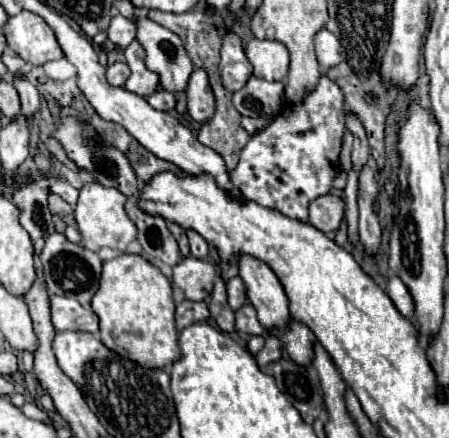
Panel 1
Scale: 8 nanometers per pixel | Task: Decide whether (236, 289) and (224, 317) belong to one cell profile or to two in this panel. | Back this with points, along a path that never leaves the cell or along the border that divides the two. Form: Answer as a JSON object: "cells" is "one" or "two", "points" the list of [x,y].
{"cells":"two","points":[[226,280],[225,285],[227,290],[228,304],[230,305],[230,308],[233,311],[235,311]]}

